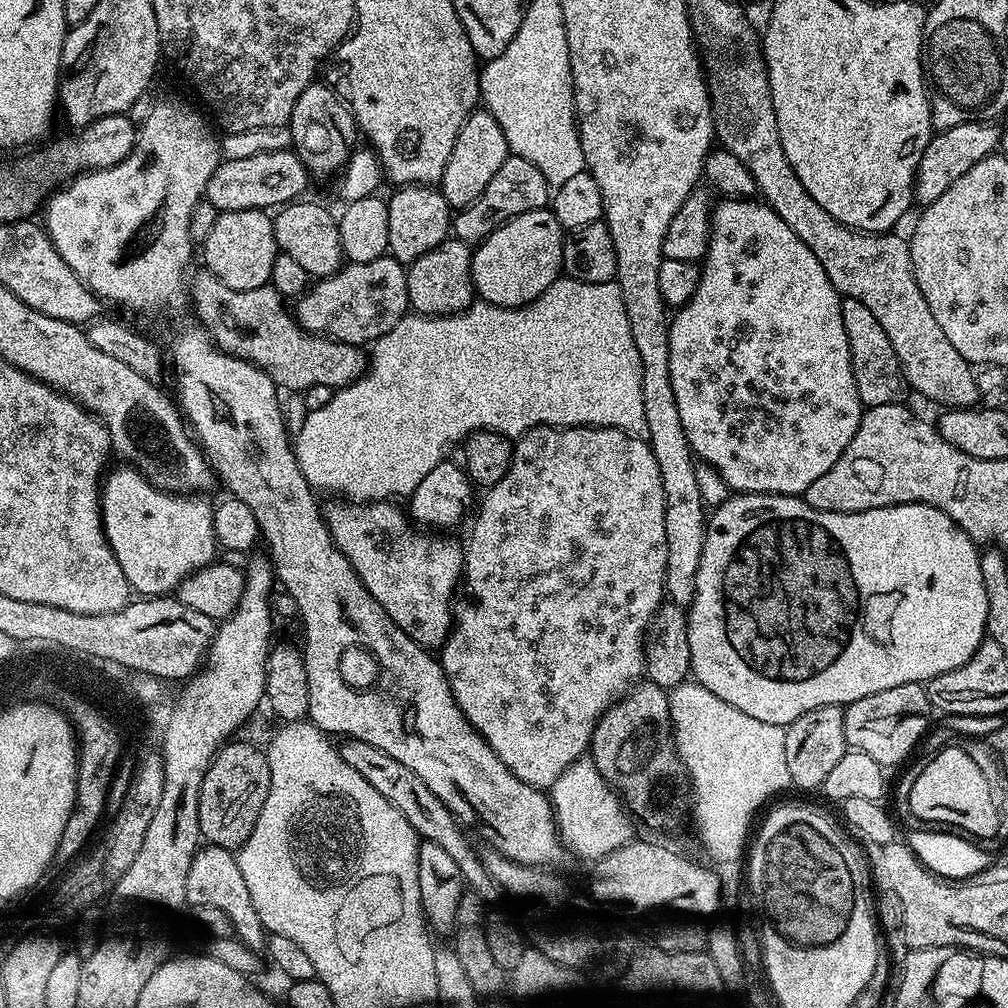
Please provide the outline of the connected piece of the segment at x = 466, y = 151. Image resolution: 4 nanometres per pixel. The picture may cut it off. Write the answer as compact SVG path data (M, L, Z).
M473 110L466 118L462 130L458 130L458 138L454 142L454 150L450 150L450 162L446 162L446 170L438 181L440 193L453 210L468 208L480 197L482 190L498 174L498 166L506 162L510 151L506 135L502 127L487 110Z

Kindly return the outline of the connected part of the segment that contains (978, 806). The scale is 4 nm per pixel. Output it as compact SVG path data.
M954 747L942 748L928 760L928 765L925 763L921 767L908 795L908 811L913 817L916 815L918 819L925 820L923 823L928 826L947 826L972 838L995 837L999 812L990 798L991 786L987 784L986 773L976 764L972 752Z

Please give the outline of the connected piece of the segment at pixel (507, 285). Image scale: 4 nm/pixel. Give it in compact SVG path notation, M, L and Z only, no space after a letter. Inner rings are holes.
M539 208L533 212L518 214L513 218L513 220L507 220L507 222L505 222L502 227L494 229L493 232L490 233L490 235L488 235L488 237L485 238L480 244L475 245L474 251L472 253L472 287L474 289L475 295L479 297L479 299L485 304L493 304L494 306L502 306L503 308L521 308L523 304L534 302L561 275L564 266L565 239L565 229L560 227L558 218L548 208Z

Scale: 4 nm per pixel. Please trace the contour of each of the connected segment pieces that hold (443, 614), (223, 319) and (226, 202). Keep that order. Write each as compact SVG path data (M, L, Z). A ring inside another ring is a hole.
M386 500L371 502L332 502L326 508L326 523L338 550L346 554L350 566L358 574L360 581L374 594L378 606L390 614L390 618L415 644L429 650L439 650L448 640L454 619L452 595L461 587L464 575L464 549L458 543L447 540L447 535L433 534L421 530L410 523L407 511L399 508L399 503Z
M201 270L193 271L190 276L190 302L196 306L196 314L200 326L216 341L216 347L231 356L237 356L257 364L270 379L275 382L277 389L289 388L296 394L303 393L305 388L314 386L330 386L331 388L345 388L353 384L358 377L368 371L369 357L363 347L355 344L343 344L331 340L328 336L316 336L301 328L291 311L284 309L285 297L271 286L258 290L230 290L213 272Z
M295 151L254 154L250 158L221 159L208 179L206 198L216 207L217 213L234 210L272 210L277 206L293 203L303 197L310 175ZM276 204L276 205L275 205ZM273 207L273 208L272 208Z

